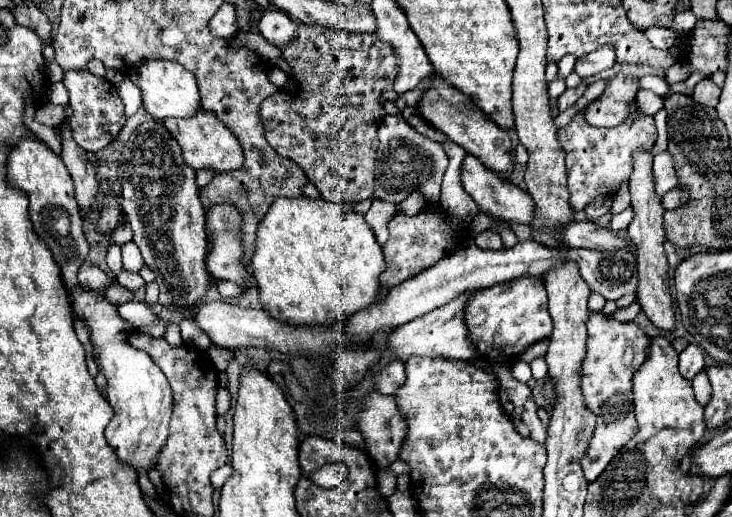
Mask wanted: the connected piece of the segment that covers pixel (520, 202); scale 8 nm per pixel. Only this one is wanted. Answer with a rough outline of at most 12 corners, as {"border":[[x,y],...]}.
{"border":[[465,155],[463,189],[479,211],[503,221],[531,223],[527,191],[491,175]]}

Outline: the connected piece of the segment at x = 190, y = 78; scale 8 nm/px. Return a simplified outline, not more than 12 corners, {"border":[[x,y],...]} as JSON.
{"border":[[151,59],[129,75],[143,107],[163,121],[201,109],[197,79]]}

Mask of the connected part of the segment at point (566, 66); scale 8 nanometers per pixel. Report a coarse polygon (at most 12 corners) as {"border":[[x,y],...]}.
{"border":[[565,55],[558,62],[557,74],[566,78],[573,72],[576,57]]}

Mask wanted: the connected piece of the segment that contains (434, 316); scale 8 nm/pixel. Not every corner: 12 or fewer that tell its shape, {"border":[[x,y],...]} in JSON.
{"border":[[475,291],[437,307],[389,337],[411,355],[475,359],[465,305]]}

